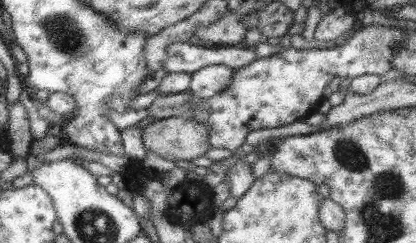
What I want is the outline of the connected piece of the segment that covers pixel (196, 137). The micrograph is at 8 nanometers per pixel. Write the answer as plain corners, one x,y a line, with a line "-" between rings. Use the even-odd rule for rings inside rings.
178,117
154,120
142,128
142,145
168,161
190,161
206,153
208,129
192,119

